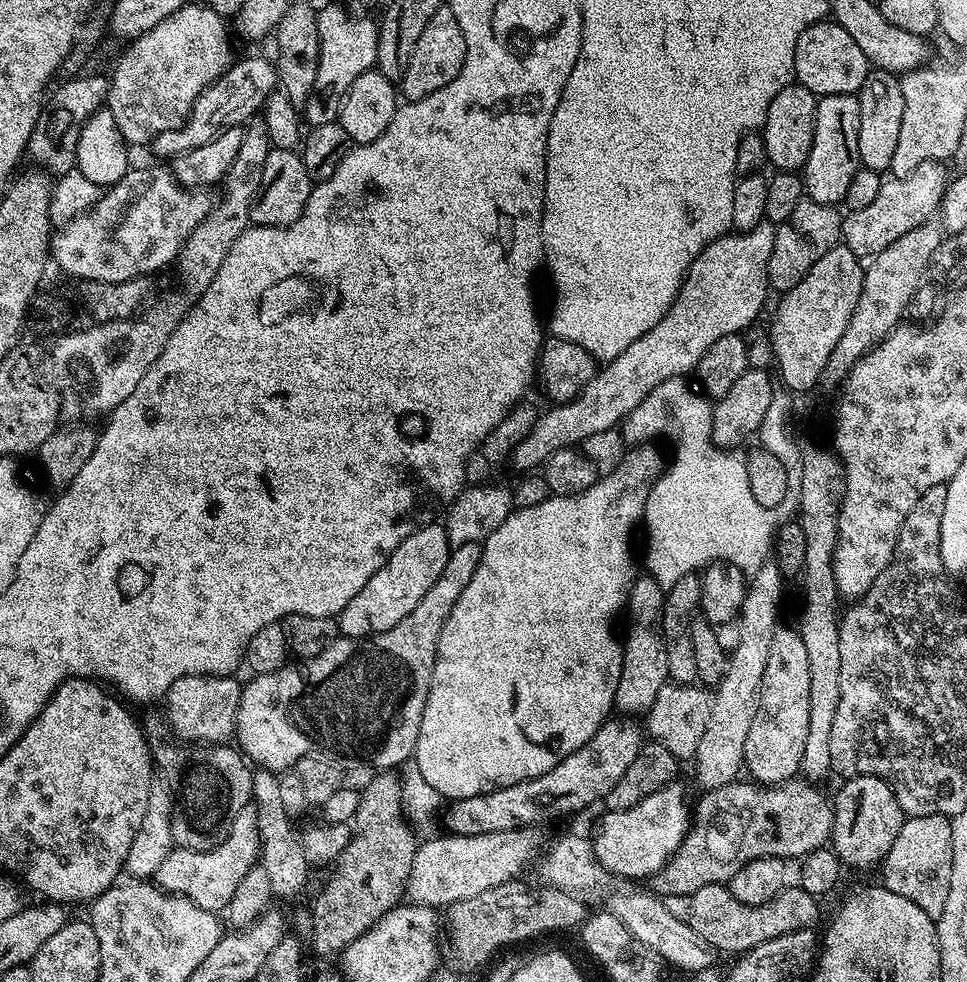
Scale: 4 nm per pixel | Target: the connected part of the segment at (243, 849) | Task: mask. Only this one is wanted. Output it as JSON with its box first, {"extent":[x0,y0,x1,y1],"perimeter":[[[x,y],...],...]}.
{"extent":[154,806,260,914],"perimeter":[[[249,806],[243,808],[238,818],[232,823],[228,836],[217,848],[205,852],[189,848],[173,847],[172,853],[158,866],[154,883],[178,896],[185,896],[190,902],[202,906],[202,910],[210,910],[217,914],[227,909],[238,882],[246,877],[247,871],[258,864],[260,859],[260,831],[256,821],[256,809]]]}

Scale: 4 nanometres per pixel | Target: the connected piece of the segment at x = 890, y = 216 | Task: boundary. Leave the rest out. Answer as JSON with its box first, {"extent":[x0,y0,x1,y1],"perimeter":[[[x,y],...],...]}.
{"extent":[840,160,950,258],"perimeter":[[[931,160],[910,170],[906,178],[892,176],[885,179],[870,206],[848,212],[843,217],[840,225],[842,243],[859,258],[871,258],[886,250],[890,242],[898,242],[902,234],[931,221],[939,213],[944,191],[948,189],[950,172],[944,168],[947,167],[941,161]]]}

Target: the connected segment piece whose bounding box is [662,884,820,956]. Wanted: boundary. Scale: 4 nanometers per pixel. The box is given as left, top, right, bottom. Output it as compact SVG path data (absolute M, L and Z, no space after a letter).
M722 884L704 886L693 894L668 895L662 898L662 902L678 922L697 931L698 936L705 939L715 951L733 956L743 955L754 946L782 934L794 933L798 929L811 931L817 927L815 924L820 914L817 897L806 893L799 884L787 885L776 898L762 906L746 906L738 902L727 885Z

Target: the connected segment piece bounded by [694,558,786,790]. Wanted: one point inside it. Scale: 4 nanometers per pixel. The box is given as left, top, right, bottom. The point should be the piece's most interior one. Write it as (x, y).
(720, 756)

